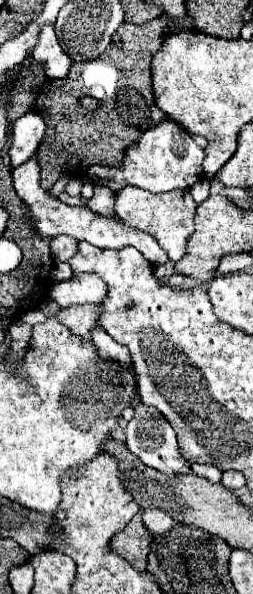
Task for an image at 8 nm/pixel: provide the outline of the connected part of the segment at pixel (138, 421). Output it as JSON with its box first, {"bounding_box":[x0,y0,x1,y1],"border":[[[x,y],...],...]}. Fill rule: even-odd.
{"bounding_box":[126,390,222,482],"border":[[[138,390],[134,392],[134,416],[126,426],[126,446],[132,454],[136,454],[146,466],[152,466],[164,474],[196,474],[202,476],[210,482],[220,482],[222,472],[214,466],[206,466],[206,464],[192,464],[188,460],[182,460],[182,454],[178,452],[178,444],[176,444],[176,436],[174,436],[174,428],[170,426],[170,422],[156,410],[156,408],[148,408],[146,404],[142,404],[138,400]]]}

